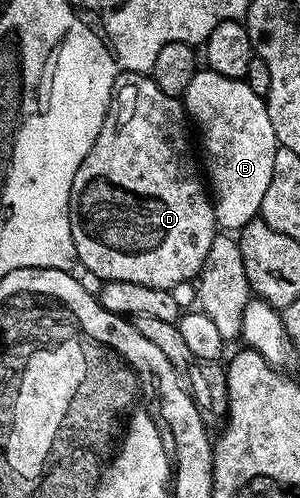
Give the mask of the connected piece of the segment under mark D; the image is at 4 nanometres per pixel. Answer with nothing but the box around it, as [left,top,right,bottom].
[69,71,217,289]

